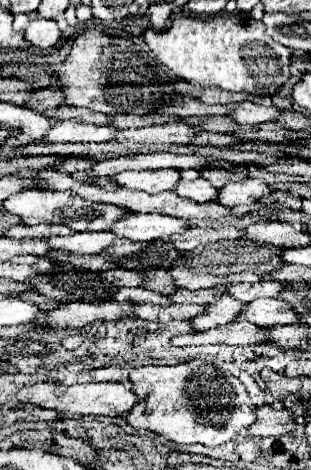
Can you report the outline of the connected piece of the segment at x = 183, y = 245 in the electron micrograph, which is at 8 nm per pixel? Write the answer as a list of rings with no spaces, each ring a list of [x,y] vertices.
[[[221,227],[221,229],[189,229],[183,233],[171,235],[169,241],[175,245],[177,251],[189,251],[203,243],[221,241],[221,239],[239,239],[239,237],[241,237],[241,231],[237,231],[235,227]]]

